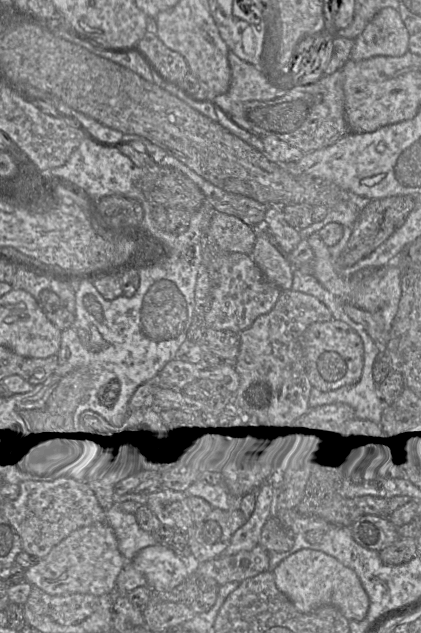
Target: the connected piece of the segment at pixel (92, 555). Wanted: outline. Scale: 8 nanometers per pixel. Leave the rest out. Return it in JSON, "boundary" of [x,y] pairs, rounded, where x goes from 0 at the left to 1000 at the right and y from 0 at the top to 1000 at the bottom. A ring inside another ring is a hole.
{"boundary":[[[261,823],[197,831],[173,842],[102,888],[69,899],[69,918],[114,937],[247,940],[273,935],[276,916],[302,891],[280,866],[276,836]]]}

